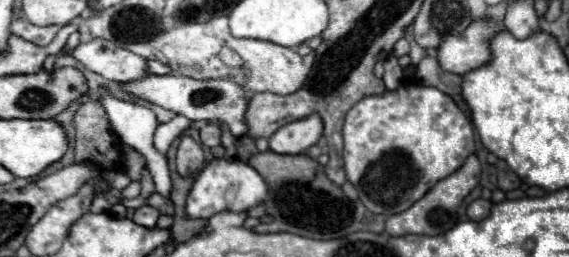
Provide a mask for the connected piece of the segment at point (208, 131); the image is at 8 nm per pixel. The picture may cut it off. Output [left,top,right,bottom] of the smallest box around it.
[200,125,220,147]

